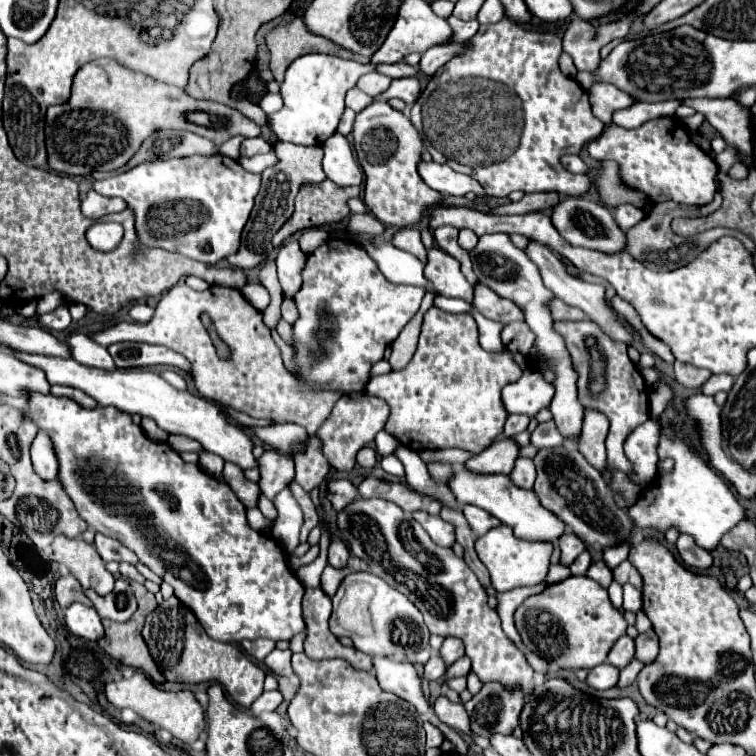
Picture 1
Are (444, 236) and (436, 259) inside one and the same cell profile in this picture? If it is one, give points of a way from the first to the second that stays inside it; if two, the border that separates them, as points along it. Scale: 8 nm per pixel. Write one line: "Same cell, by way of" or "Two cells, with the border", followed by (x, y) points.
Two cells, with the border (435, 245), (459, 261), (461, 273), (472, 285)

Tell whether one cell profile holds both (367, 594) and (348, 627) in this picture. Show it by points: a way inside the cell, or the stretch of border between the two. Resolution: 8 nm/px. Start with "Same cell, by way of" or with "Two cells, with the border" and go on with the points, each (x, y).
Same cell, by way of (358, 611)

